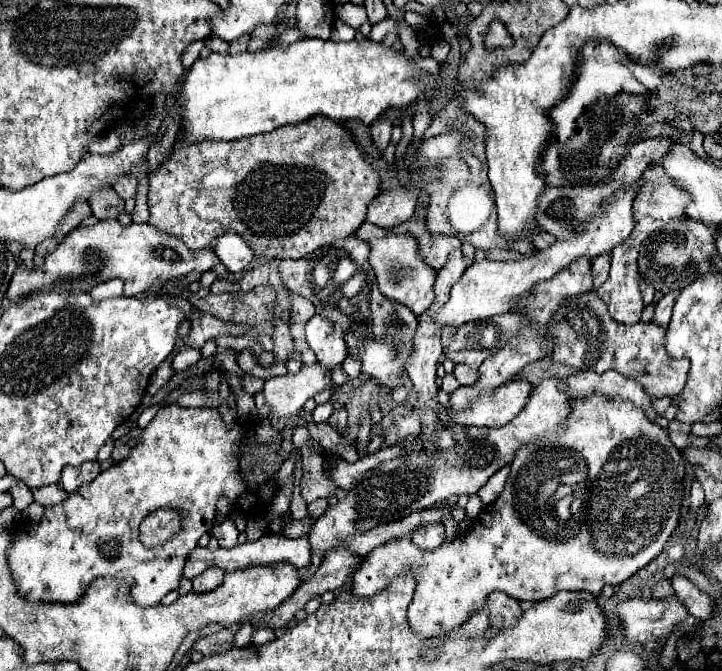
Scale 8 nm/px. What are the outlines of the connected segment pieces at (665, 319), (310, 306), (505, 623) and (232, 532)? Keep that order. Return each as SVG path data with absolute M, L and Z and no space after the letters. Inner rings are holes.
M678 291L670 293L670 295L664 295L658 303L656 303L656 311L654 311L654 317L652 321L666 327L670 323L670 313L672 313L672 305L674 305L674 299L676 299Z
M290 293L288 299L290 299L290 305L292 305L292 313L294 313L294 317L298 317L298 321L294 321L294 327L304 329L304 323L316 313L314 303L312 303L310 299L300 297L300 295L294 295L294 293Z
M492 593L486 599L486 607L482 607L482 609L488 611L490 623L494 627L502 627L502 629L508 629L510 625L514 625L518 621L518 617L522 615L520 601L508 597L506 593Z
M226 519L224 523L220 523L218 527L212 529L212 537L218 539L220 547L236 547L238 545L238 535L240 533L230 519Z

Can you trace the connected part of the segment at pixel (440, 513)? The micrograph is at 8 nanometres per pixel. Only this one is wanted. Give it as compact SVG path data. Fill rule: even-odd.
M442 507L442 509L428 509L428 511L422 511L422 525L426 523L436 523L436 521L442 521L444 515L450 515L450 507Z

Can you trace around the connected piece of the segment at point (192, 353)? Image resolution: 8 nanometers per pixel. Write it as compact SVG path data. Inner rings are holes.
M185 346L175 356L171 365L175 372L182 372L196 364L200 358L200 350Z

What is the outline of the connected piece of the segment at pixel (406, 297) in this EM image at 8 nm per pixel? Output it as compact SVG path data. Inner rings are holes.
M410 233L404 235L384 235L378 239L368 239L370 245L370 267L376 275L378 289L384 297L390 301L406 305L414 315L422 315L434 301L434 281L436 271L420 257L418 253L418 241L410 237Z

